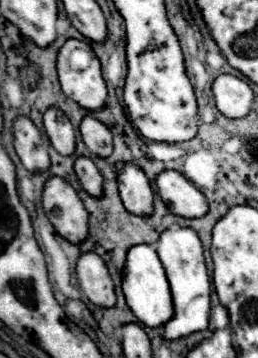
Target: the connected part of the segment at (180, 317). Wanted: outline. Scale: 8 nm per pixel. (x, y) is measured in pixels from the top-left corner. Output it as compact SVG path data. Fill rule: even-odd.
M168 227L162 231L156 249L170 283L172 303L174 303L174 317L164 323L162 337L164 339L180 339L194 331L208 329L208 315L210 315L210 277L204 265L204 249L194 229L190 227Z

